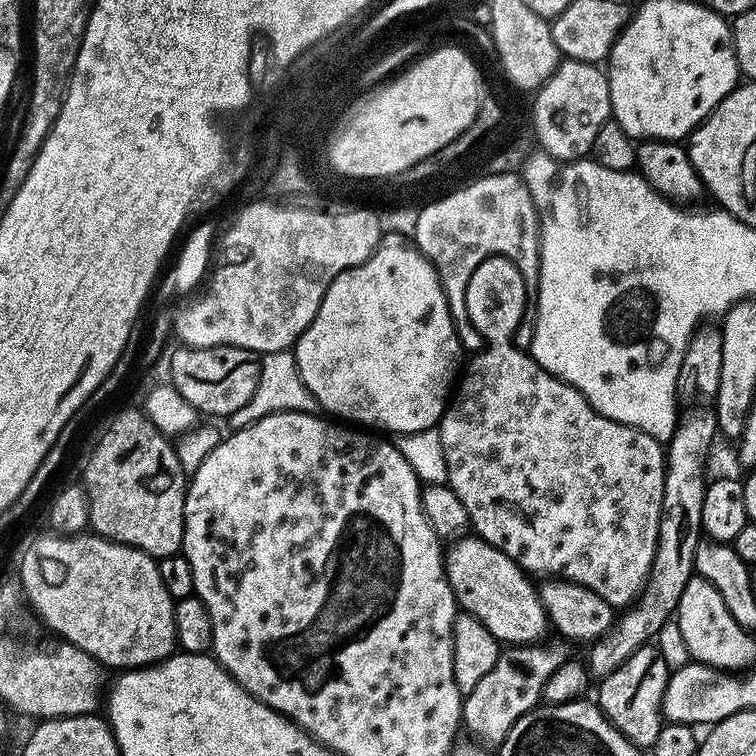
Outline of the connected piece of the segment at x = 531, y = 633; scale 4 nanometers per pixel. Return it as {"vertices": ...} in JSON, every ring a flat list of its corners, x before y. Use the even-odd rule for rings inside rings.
{"vertices":[[461,538,447,549,446,567,457,605,467,615,478,618,478,622,482,622,482,626,486,626,486,630,490,630,490,634,494,634,494,638,499,640,501,645,536,646,545,639,543,636,550,632,550,621,540,601,537,585,535,583,532,585,529,573,519,568,510,558,506,558,502,550,490,546,479,538]]}

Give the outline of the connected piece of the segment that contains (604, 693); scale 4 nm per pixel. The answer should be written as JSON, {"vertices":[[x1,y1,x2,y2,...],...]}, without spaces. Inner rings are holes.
{"vertices":[[645,646,637,650,620,669,614,670,599,685,598,707,635,748,652,750,658,742,659,735,666,725,662,713,663,699,666,698,667,686,673,673,658,647]]}

